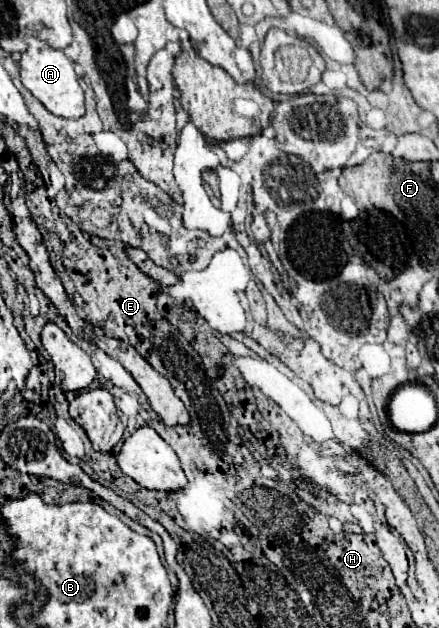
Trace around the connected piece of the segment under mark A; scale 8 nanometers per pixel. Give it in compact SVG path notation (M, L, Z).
M28 37L28 49L20 59L20 77L24 87L52 113L66 119L80 119L84 115L84 91L80 87L78 75L74 71L74 63L60 51L52 49L48 43Z

